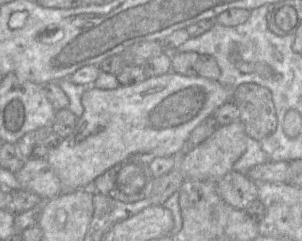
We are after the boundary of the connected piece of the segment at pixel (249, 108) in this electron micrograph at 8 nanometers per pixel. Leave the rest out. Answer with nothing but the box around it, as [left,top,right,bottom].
[230,83,277,141]

